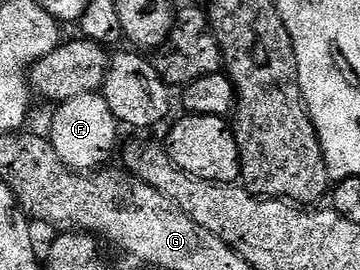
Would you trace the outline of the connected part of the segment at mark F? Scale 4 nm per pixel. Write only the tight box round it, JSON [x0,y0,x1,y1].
[48,93,120,172]

